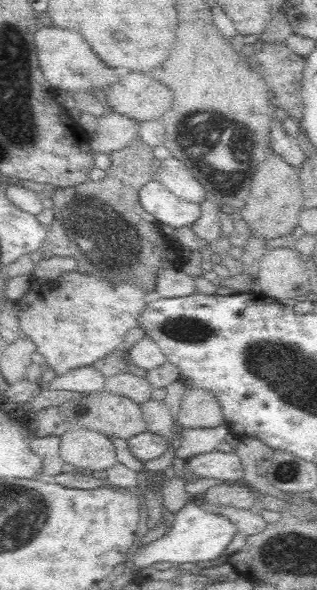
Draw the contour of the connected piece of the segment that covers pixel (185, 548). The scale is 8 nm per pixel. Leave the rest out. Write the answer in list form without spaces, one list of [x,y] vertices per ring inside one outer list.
[[[190,500],[176,511],[172,526],[164,536],[137,548],[133,554],[133,563],[142,570],[159,562],[177,566],[180,563],[200,564],[203,561],[213,561],[224,555],[225,548],[238,533],[237,526],[227,517],[207,511],[196,500]]]

